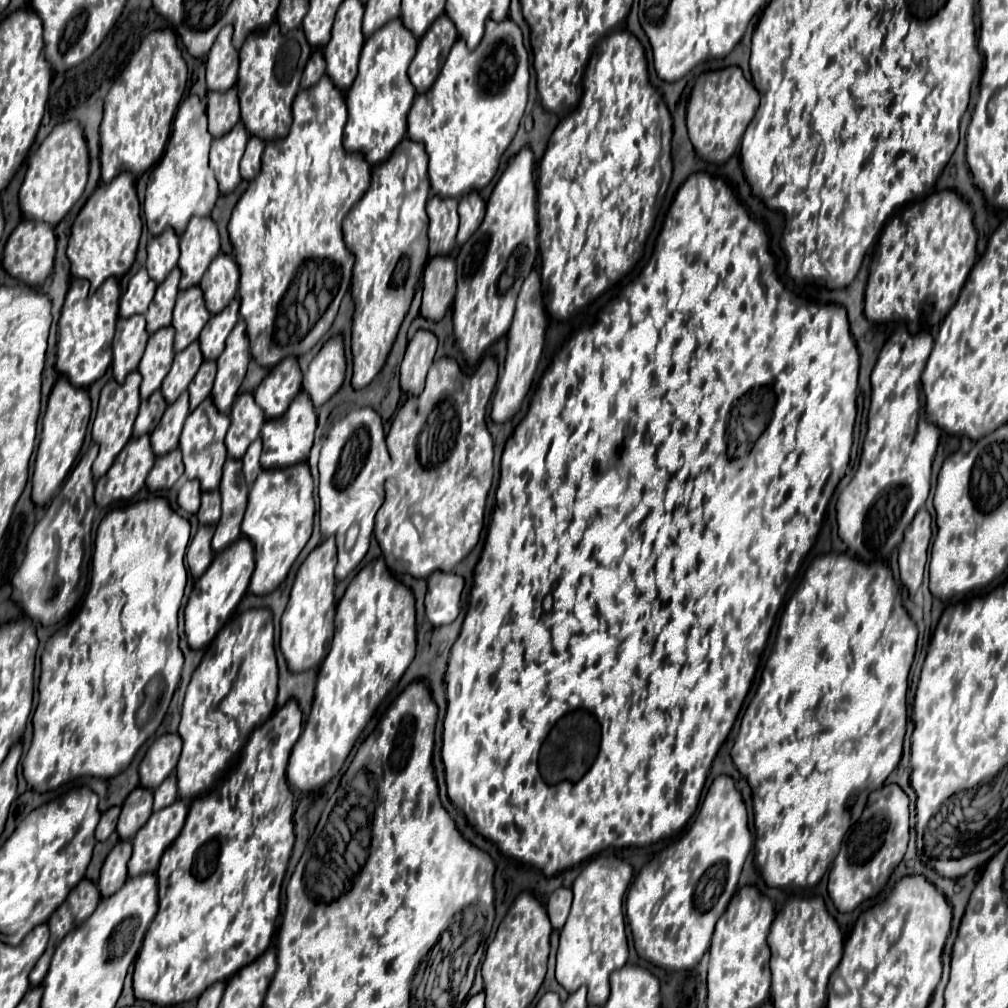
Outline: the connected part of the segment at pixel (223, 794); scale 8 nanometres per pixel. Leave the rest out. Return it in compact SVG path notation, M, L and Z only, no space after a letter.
M292 699L252 733L240 763L226 779L208 795L192 801L180 837L166 849L160 869L156 871L160 909L148 927L134 965L136 999L160 1007L198 999L210 985L228 981L238 969L246 967L268 949L274 935L274 921L280 911L282 879L294 847L294 795L286 781L286 765L300 731L302 711Z

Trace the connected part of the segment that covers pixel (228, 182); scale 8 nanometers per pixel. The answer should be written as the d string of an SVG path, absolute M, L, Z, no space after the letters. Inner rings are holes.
M238 123L230 133L212 141L210 167L218 179L222 195L232 193L236 189L236 185L242 181L240 171L238 171L238 163L244 155L248 137L250 135L244 129L244 125Z

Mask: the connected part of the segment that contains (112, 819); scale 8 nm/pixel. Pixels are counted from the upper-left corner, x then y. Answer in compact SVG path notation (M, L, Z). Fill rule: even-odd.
M110 807L106 813L102 813L102 819L100 819L98 829L96 829L96 839L98 841L106 841L112 835L112 831L116 829L118 815L120 815L120 807Z

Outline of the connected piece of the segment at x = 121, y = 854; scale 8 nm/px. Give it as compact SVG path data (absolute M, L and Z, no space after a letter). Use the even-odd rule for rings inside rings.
M120 841L110 855L106 857L102 869L100 869L100 881L98 881L98 889L102 897L110 897L114 895L128 879L126 875L126 863L132 855L132 843L130 841Z

